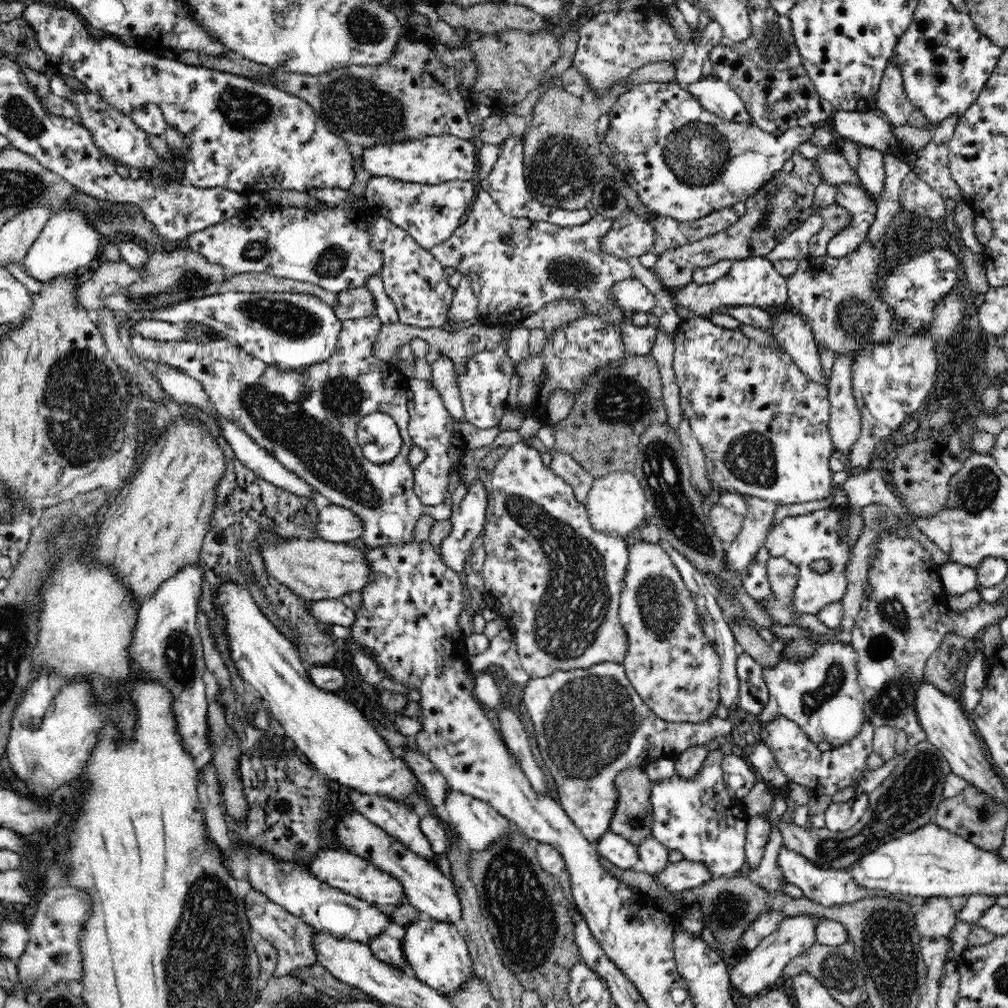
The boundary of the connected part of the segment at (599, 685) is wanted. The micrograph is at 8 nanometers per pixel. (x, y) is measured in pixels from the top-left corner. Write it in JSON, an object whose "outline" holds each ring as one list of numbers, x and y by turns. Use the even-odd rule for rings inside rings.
{"outline":[[600,662,588,668,556,670,546,678,530,679,524,690,524,706,532,719,538,750,544,764,552,774,558,790,558,800,568,818,578,827,586,840,598,842,610,831,611,818,619,799,615,776,626,769,645,768,658,759,674,760,687,748,706,745,712,739,730,742,734,736,728,719,712,715,699,723,668,722,657,716,641,700,628,680,623,663]]}

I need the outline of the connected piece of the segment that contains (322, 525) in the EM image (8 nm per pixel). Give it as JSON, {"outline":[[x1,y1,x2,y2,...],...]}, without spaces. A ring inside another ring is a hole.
{"outline":[[327,505,319,510,315,535,328,542,360,543,363,536,363,519,347,508]]}

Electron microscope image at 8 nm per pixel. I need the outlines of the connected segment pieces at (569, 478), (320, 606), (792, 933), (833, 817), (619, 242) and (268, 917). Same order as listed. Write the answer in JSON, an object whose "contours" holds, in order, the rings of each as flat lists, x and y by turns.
{"contours":[[[554,451,551,455,550,469,572,487,576,500,586,504,595,478,584,467,579,466,570,454]],[[341,598,311,600,307,602,305,608,322,624,351,628,355,621,355,612,346,607]],[[808,915,787,917,773,934,764,938,755,950,742,955,736,966,729,970,731,986,744,996,754,997,768,989,779,986,783,969,791,960,808,951,812,946,816,946,816,929,819,928,820,922,822,922,822,919,816,919]],[[866,792,855,794,847,802,832,802,823,812,826,827,832,832,847,831,862,818,868,805,869,795]],[[632,210,624,212,620,218,613,220,613,226,608,230,608,234,600,236,600,249,604,249,604,252,626,261,631,256,639,257,651,251,651,246,654,244,655,230,652,228,650,220,643,220]],[[250,889,244,898,248,922,256,938,274,945,278,953,278,966,274,970,274,977,279,978,292,973,292,970,302,970,318,964,314,949,314,934,316,930,306,924,302,918,293,916,282,906,271,902,264,893]]]}

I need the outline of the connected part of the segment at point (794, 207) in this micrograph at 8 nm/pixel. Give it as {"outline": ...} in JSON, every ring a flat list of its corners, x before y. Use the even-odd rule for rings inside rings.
{"outline":[[796,148,791,156,794,162,793,170,776,172,770,181,745,200,745,211,733,226,718,234,673,248,657,255,653,268,655,276,666,284,679,284,693,281,693,272,697,268,712,266,720,260,742,260,756,256,766,257,767,254,780,242,783,242,793,230,800,227,810,216,814,216,814,192,821,183,820,169,815,159,806,159]]}

